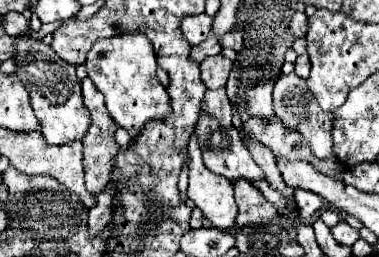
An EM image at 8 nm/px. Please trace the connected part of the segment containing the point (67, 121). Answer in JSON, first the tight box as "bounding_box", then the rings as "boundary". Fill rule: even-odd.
{"bounding_box":[17,34,91,144],"boundary":[[[27,34],[19,36],[17,42],[17,74],[21,76],[21,82],[25,88],[29,88],[33,110],[37,112],[37,118],[41,120],[41,134],[49,140],[49,144],[69,144],[75,140],[83,140],[83,136],[89,132],[91,116],[89,110],[83,104],[81,96],[81,84],[75,76],[75,68],[71,64],[61,62],[61,58],[53,52],[51,46],[45,46],[39,40],[31,40]]]}

